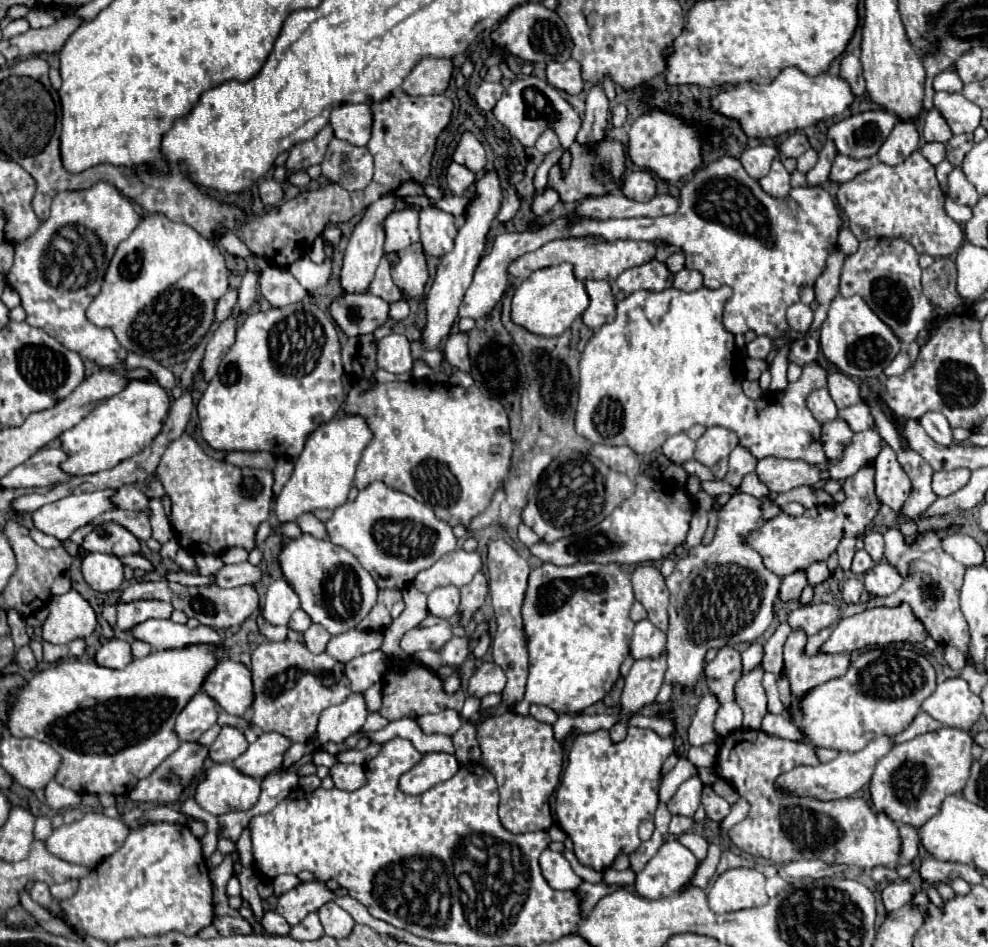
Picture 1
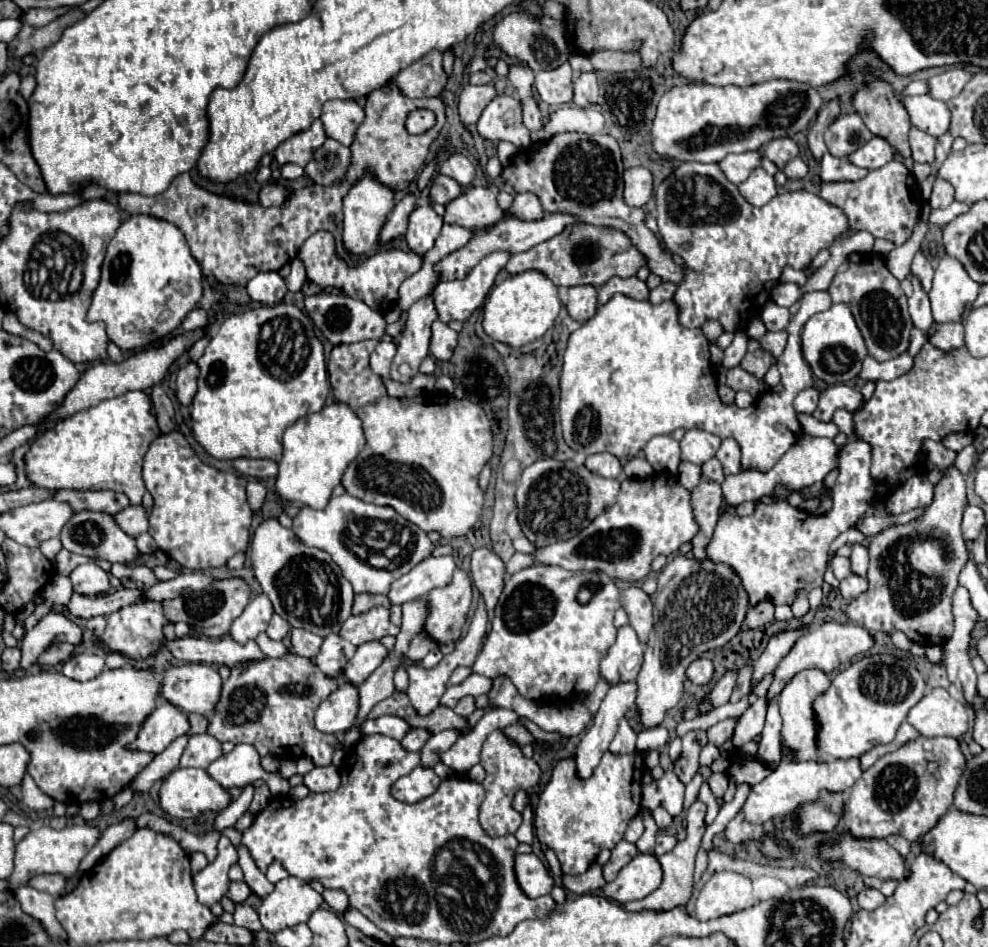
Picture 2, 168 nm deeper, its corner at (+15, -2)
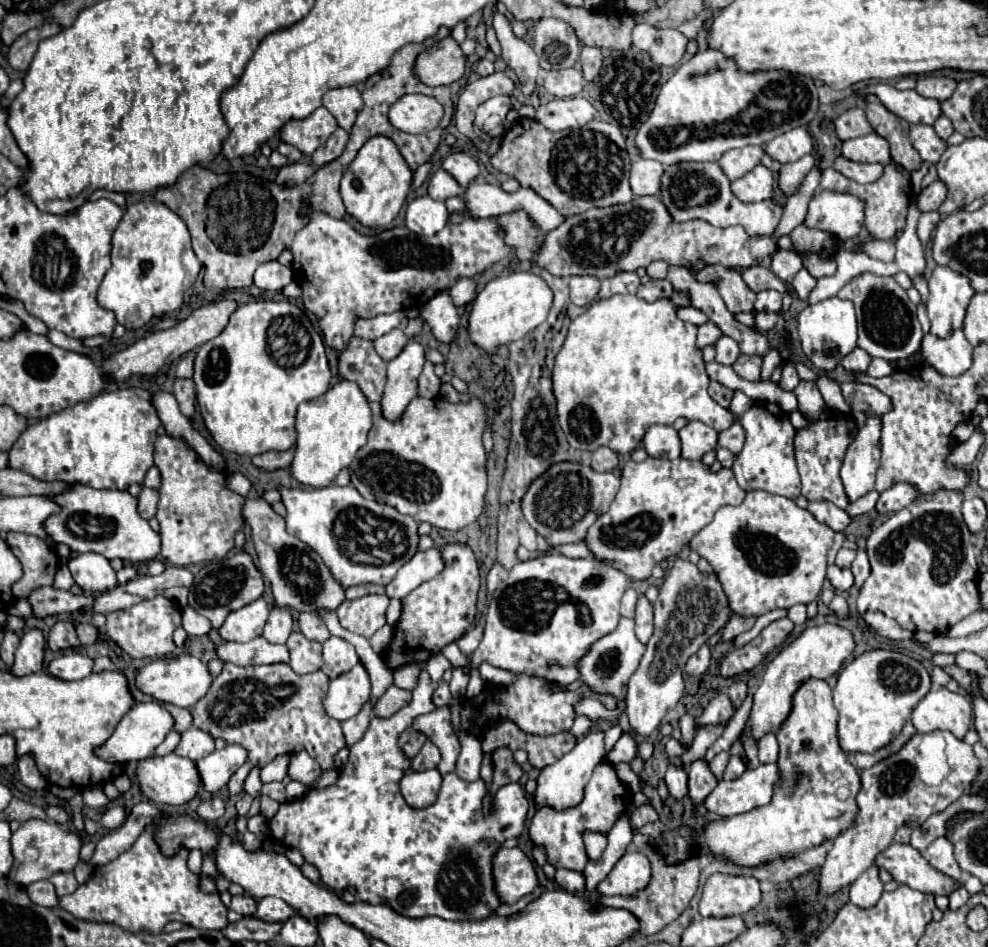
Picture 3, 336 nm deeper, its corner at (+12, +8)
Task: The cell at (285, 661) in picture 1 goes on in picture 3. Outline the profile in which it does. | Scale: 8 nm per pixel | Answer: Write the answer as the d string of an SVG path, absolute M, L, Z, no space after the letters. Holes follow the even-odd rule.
M230 661L224 663L222 673L212 681L208 693L190 709L190 713L192 727L210 733L214 739L224 739L226 745L236 743L248 751L248 761L228 781L230 795L242 793L252 767L262 769L274 757L302 749L322 767L322 775L310 785L310 789L324 789L336 783L338 771L334 767L334 755L346 745L346 741L340 723L328 717L322 707L328 683L330 679L322 671L296 675L286 663L256 667L236 667Z

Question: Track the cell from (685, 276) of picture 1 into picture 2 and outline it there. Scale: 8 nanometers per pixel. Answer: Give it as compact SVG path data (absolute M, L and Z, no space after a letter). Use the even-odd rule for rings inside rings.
M661 283L659 287L651 289L651 295L649 295L649 303L661 303L661 301L673 299L675 291L677 291L677 285L675 285L675 283Z

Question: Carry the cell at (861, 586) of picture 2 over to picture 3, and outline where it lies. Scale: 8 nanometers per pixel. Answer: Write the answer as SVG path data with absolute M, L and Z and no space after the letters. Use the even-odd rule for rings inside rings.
M828 565L828 581L832 583L832 587L838 593L848 591L854 585L854 577L852 577L850 569L842 569L838 565Z

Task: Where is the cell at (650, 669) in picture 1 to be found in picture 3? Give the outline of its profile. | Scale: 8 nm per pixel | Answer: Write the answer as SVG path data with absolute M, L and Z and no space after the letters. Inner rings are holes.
M588 733L584 735L584 739L578 739L576 747L564 755L562 759L558 759L556 763L544 767L536 779L536 793L534 793L534 803L536 807L552 807L556 811L564 811L570 807L580 805L580 801L584 799L584 787L590 781L590 775L594 771L594 767L600 763L600 759L606 755L604 751L604 733Z

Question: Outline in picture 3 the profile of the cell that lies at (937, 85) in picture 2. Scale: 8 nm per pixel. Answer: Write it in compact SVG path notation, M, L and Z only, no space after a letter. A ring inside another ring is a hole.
M924 75L924 77L918 77L918 83L916 83L916 91L922 97L936 99L936 101L946 101L954 93L954 89L956 89L956 81L942 75Z

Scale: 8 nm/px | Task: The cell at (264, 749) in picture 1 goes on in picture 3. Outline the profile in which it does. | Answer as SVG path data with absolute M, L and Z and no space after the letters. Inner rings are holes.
M226 745L222 751L214 751L208 757L196 761L202 789L212 795L218 793L244 761L246 749L240 745Z

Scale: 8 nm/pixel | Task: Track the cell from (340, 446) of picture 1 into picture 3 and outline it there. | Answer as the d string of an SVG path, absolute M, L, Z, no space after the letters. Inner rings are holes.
M338 381L322 397L306 401L298 407L296 415L296 455L290 473L308 487L328 487L334 483L340 469L348 467L356 451L366 445L372 427L370 403L354 381Z

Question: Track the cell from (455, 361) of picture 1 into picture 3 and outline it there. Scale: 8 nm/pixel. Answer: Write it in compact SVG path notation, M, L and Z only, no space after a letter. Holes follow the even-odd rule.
M438 293L432 297L420 311L420 317L432 327L432 333L438 341L450 343L456 335L460 315L456 311L456 305L448 293Z

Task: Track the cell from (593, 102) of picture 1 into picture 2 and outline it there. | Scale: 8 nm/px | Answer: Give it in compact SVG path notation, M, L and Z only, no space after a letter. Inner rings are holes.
M581 73L581 77L573 83L573 103L577 107L589 107L593 105L593 101L597 101L599 97L599 87L597 87L597 79L595 73Z

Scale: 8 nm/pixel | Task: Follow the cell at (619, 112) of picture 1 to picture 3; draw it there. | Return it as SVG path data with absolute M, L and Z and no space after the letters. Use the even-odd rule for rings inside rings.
M584 97L552 99L550 103L540 105L536 111L536 121L540 121L550 131L582 127L594 117L596 117L596 109Z

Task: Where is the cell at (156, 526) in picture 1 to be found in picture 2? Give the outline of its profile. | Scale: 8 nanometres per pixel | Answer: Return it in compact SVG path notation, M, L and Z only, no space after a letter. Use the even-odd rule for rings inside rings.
M129 391L63 419L37 435L25 455L27 477L33 485L45 489L121 491L137 507L145 493L141 479L143 457L159 433L155 415L151 413L151 399L143 391Z

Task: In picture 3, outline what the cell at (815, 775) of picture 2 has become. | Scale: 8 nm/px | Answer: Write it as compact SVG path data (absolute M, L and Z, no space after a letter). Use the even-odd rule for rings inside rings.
M774 763L746 769L744 775L734 781L718 781L716 789L704 799L702 805L720 817L746 813L772 799L776 781L778 767Z

